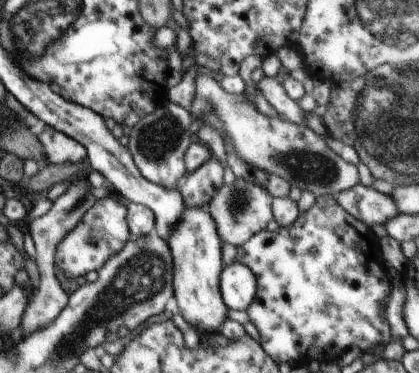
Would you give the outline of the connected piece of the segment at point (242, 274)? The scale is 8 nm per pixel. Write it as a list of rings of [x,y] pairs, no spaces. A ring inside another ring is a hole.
[[[236,260],[222,269],[220,292],[228,308],[246,310],[256,298],[257,290],[256,276],[244,263]]]

